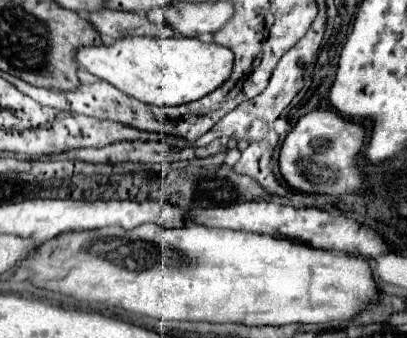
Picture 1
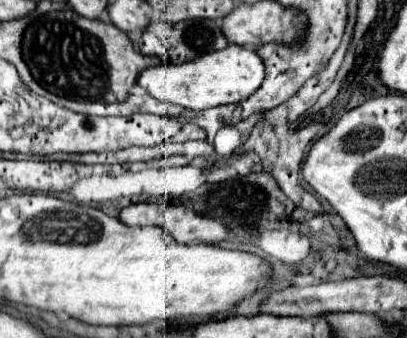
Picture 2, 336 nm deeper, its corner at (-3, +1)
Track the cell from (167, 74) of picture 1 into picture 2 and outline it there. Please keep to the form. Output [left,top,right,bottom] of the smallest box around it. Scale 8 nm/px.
[137,45,265,111]

